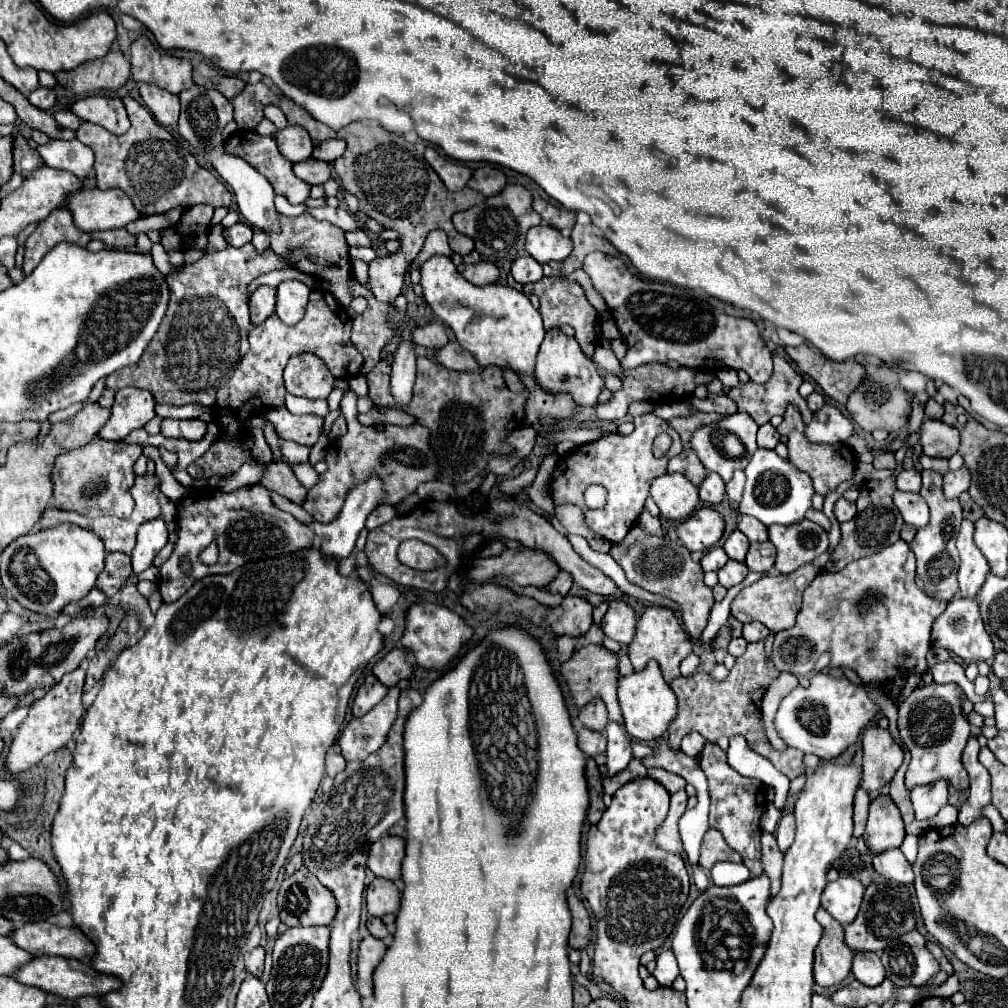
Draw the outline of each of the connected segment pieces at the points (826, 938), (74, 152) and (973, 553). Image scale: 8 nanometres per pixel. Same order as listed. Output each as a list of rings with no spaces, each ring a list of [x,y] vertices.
[[[823,907],[817,911],[817,921],[823,927],[823,937],[815,949],[813,977],[821,987],[841,983],[851,973],[855,951],[843,941],[843,925],[835,921]]]
[[[51,139],[47,145],[39,145],[37,151],[49,167],[71,171],[81,179],[93,167],[93,151],[77,139],[73,141]]]
[[[967,519],[961,523],[961,531],[957,537],[957,549],[961,555],[959,595],[963,599],[975,599],[983,581],[987,579],[989,565],[987,565],[983,553],[973,543],[973,523]]]

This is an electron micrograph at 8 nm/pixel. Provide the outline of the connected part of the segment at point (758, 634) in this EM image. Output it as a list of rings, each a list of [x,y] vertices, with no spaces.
[[[751,621],[751,623],[743,625],[743,639],[747,639],[749,643],[751,641],[765,641],[765,637],[769,633],[771,631],[763,623],[759,623],[759,621]]]

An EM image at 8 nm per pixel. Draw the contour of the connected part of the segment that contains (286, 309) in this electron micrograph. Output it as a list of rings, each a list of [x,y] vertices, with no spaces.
[[[283,281],[277,287],[277,317],[285,325],[295,325],[301,321],[311,289],[301,281]]]

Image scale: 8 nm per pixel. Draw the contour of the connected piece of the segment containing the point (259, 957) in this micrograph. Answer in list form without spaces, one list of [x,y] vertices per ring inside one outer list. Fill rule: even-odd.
[[[255,947],[253,951],[245,953],[245,967],[255,977],[263,975],[263,961],[265,961],[265,949],[263,947]]]

